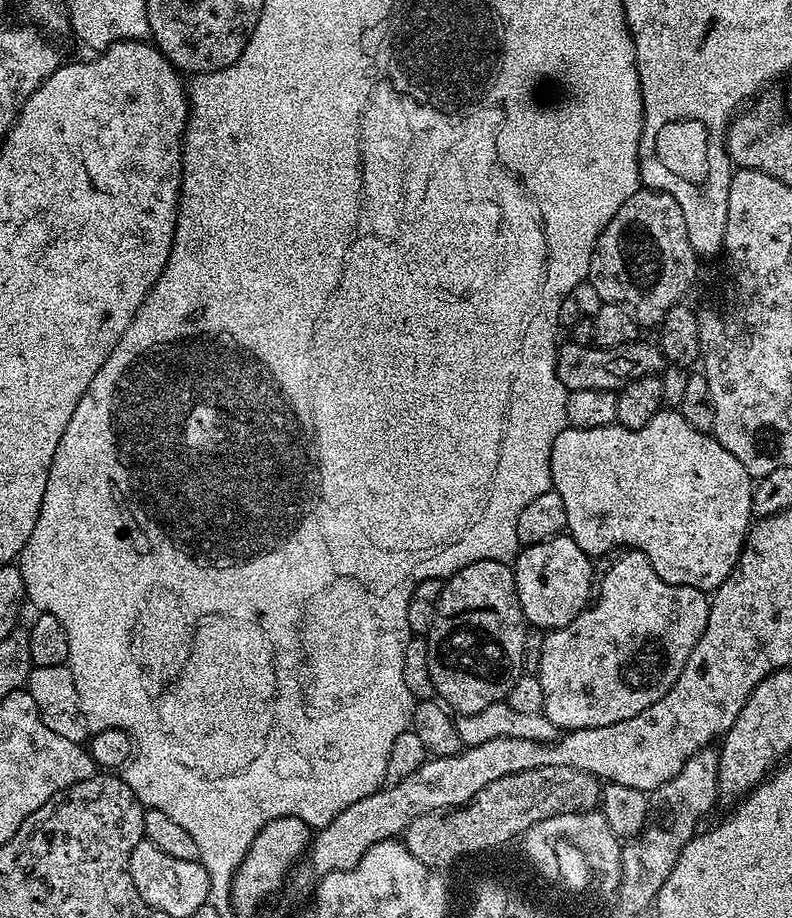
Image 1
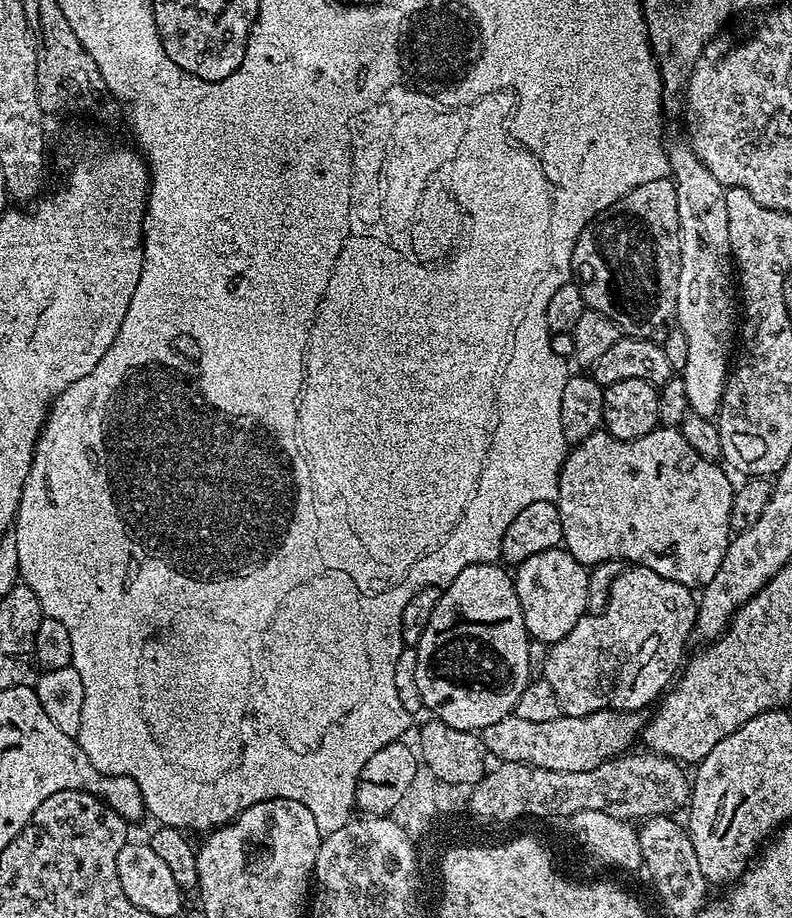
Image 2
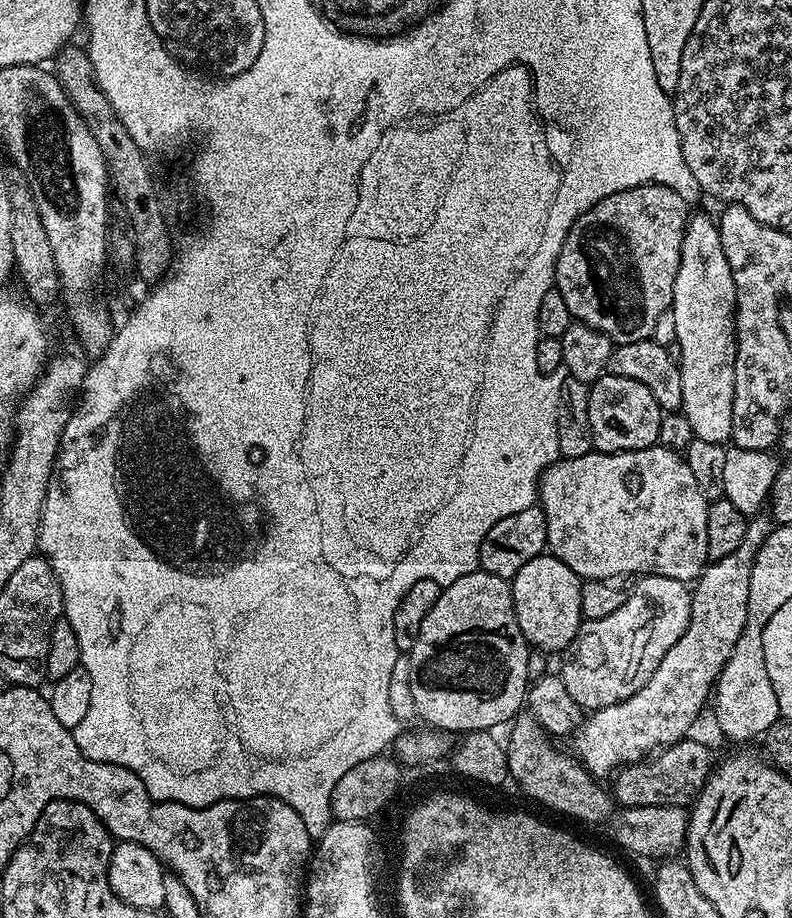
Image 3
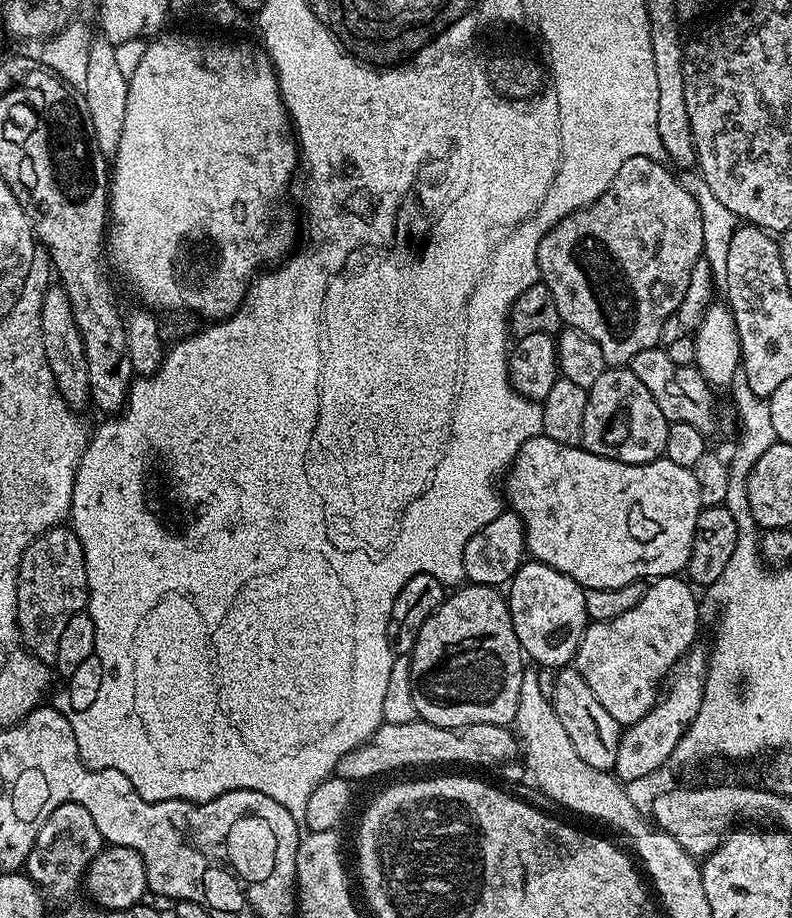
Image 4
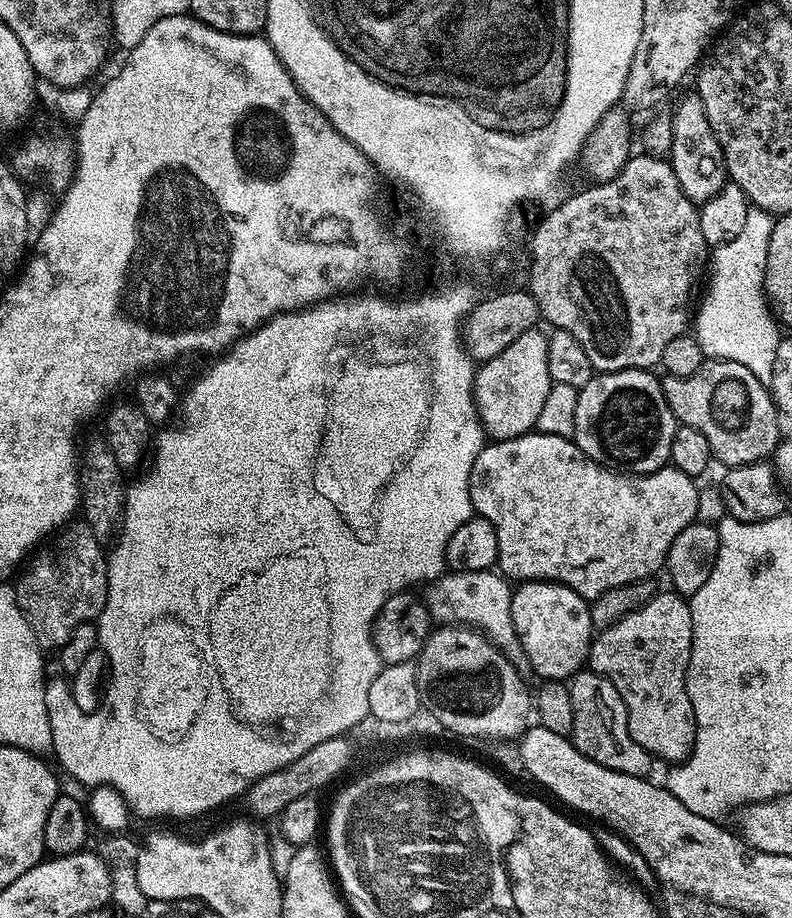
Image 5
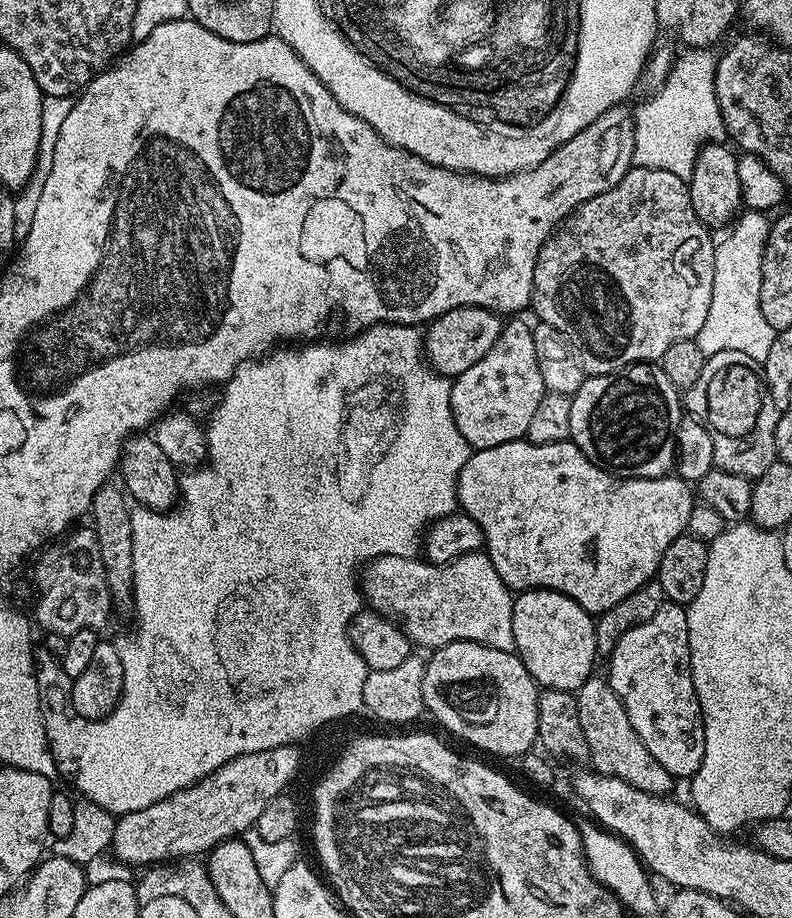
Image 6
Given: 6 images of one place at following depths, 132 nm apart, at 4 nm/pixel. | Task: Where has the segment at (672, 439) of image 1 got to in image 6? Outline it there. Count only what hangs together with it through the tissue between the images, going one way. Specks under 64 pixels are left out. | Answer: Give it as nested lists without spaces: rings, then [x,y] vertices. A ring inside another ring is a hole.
[[[525,438],[514,442],[502,442],[502,446],[490,446],[473,451],[469,455],[466,466],[462,466],[462,470],[458,474],[456,498],[463,512],[470,518],[474,518],[474,522],[478,522],[478,526],[482,526],[484,548],[490,562],[494,562],[494,570],[498,570],[498,578],[502,578],[502,582],[506,582],[508,588],[517,593],[527,592],[529,588],[549,588],[574,598],[574,602],[578,602],[578,606],[582,606],[582,610],[599,614],[610,610],[610,606],[618,606],[618,602],[622,602],[622,598],[634,594],[634,590],[638,590],[655,577],[656,571],[660,569],[660,559],[666,546],[670,546],[670,542],[674,542],[674,538],[685,535],[690,510],[694,503],[694,492],[689,481],[682,480],[675,474],[659,476],[653,480],[617,476],[609,472],[608,469],[601,468],[590,458],[586,458],[584,451],[572,443],[571,439],[549,444],[532,444]]]

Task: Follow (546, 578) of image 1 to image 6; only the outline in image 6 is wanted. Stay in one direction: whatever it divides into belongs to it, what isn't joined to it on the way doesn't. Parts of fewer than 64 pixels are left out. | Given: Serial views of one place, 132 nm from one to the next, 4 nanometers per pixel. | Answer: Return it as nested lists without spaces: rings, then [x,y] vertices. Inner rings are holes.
[[[529,588],[521,592],[512,601],[512,617],[514,618],[515,653],[526,670],[532,675],[541,689],[553,688],[566,690],[573,694],[580,691],[581,686],[593,675],[592,667],[598,661],[596,651],[596,621],[593,613],[582,610],[574,598],[549,588]]]

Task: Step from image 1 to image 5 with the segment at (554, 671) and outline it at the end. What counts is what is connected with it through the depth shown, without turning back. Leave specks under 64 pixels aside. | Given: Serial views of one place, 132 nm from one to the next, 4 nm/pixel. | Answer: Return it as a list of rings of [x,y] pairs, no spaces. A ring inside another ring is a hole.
[[[664,590],[657,591],[652,599],[645,602],[638,610],[634,610],[634,614],[626,614],[626,618],[622,618],[617,624],[612,624],[608,628],[603,629],[603,631],[593,639],[592,649],[588,652],[588,664],[590,665],[591,671],[606,677],[614,686],[614,690],[618,690],[618,694],[626,706],[630,738],[634,738],[634,742],[638,742],[638,746],[645,748],[649,756],[655,758],[657,761],[668,760],[667,762],[679,762],[685,760],[688,755],[691,754],[692,747],[694,746],[694,738],[696,737],[694,706],[690,706],[690,694],[686,690],[686,670],[688,669],[690,650],[692,649],[692,606],[685,597],[677,594],[675,591],[667,591],[668,592],[664,592]]]

